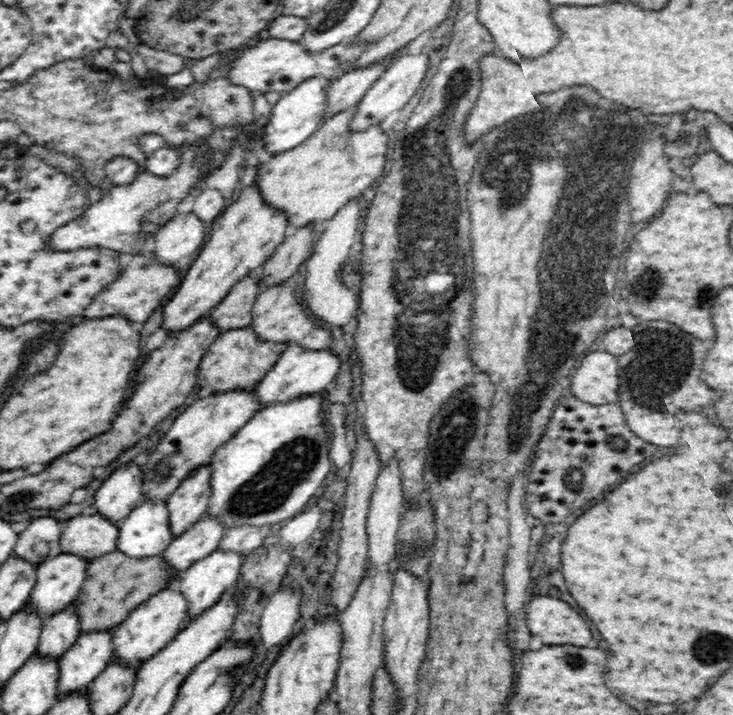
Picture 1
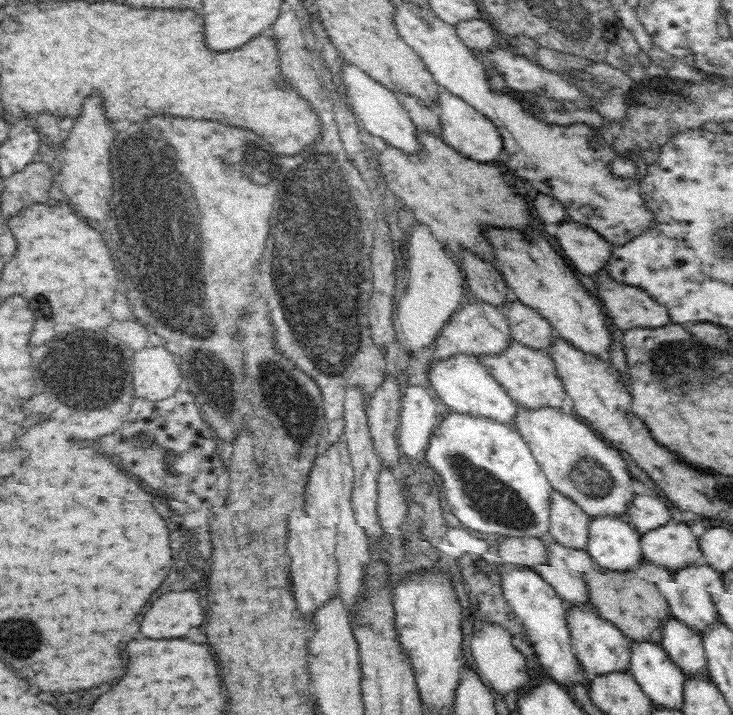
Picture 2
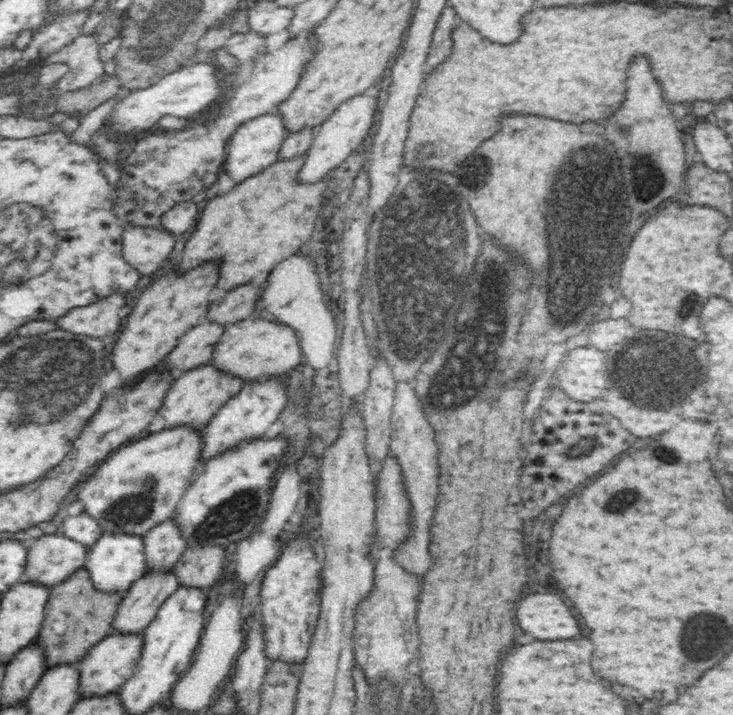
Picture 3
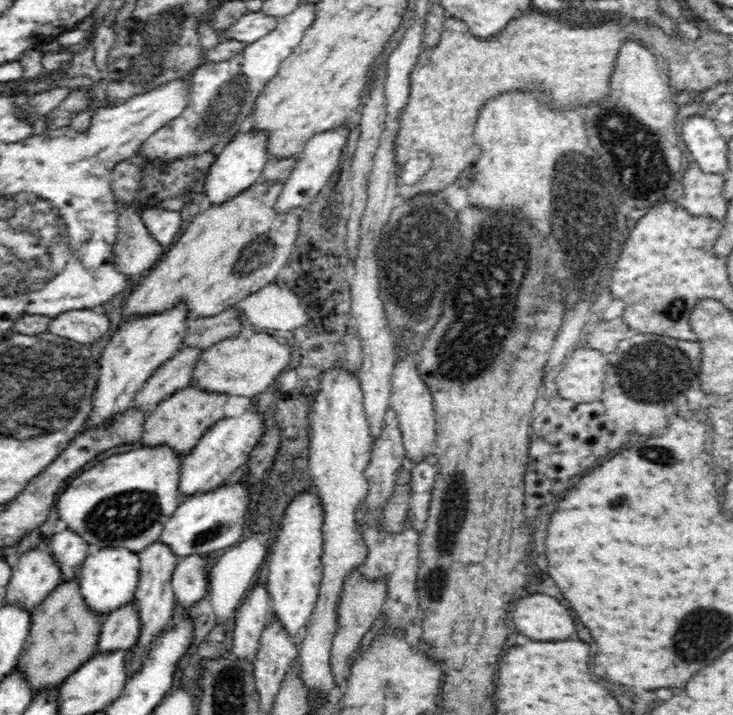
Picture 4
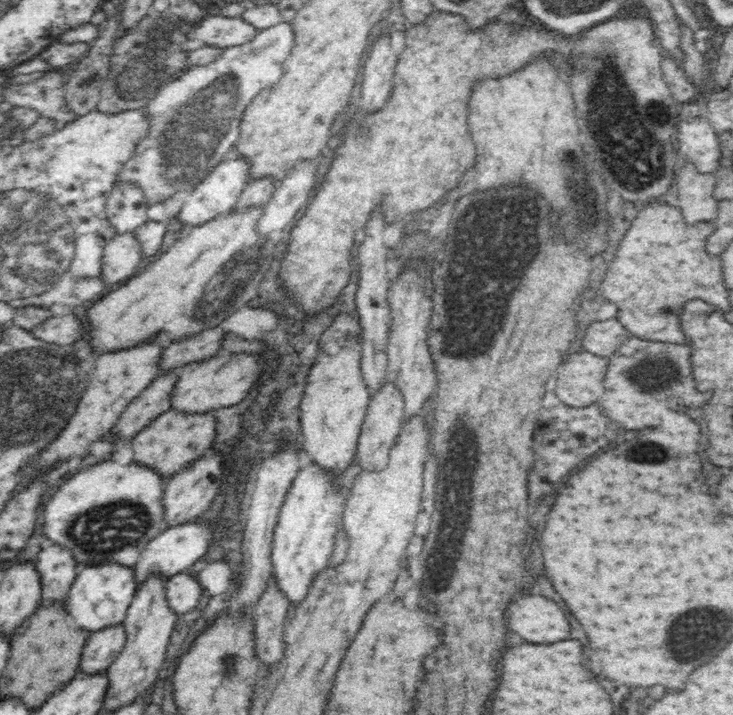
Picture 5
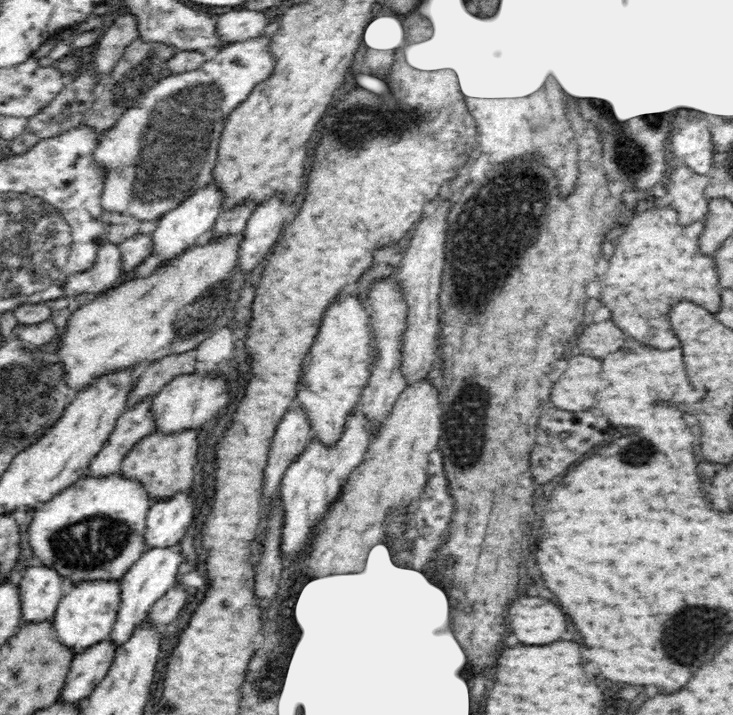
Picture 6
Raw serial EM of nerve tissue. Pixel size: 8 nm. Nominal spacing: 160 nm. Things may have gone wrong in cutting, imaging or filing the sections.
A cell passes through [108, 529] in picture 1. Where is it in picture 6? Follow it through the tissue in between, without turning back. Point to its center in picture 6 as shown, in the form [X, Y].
[1, 616]

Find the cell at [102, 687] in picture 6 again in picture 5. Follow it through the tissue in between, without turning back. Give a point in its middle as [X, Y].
[149, 622]

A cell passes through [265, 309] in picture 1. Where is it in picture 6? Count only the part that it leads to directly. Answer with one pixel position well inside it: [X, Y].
[187, 402]

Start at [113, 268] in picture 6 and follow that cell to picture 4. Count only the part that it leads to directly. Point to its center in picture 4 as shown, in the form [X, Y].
[135, 251]

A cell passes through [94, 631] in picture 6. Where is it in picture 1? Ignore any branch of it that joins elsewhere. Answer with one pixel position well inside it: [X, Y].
[147, 532]

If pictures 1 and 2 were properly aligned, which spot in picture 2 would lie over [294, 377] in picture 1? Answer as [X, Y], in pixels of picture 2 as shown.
[452, 371]

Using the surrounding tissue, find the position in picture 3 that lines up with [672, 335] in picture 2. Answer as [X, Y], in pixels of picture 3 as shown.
[70, 334]

